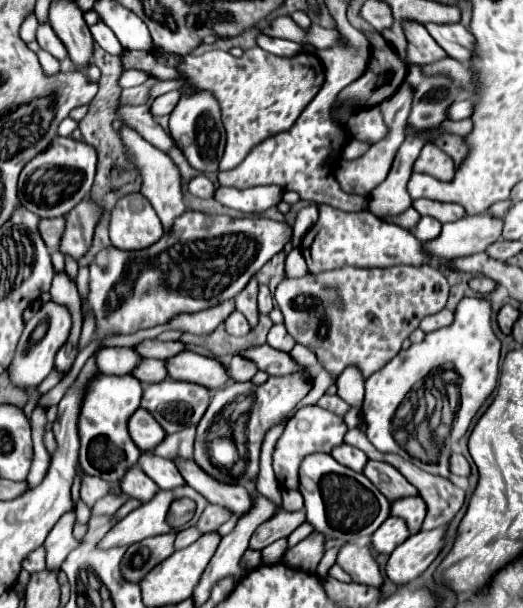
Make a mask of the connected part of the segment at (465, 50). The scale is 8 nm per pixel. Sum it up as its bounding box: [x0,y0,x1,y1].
[426,24,474,62]

